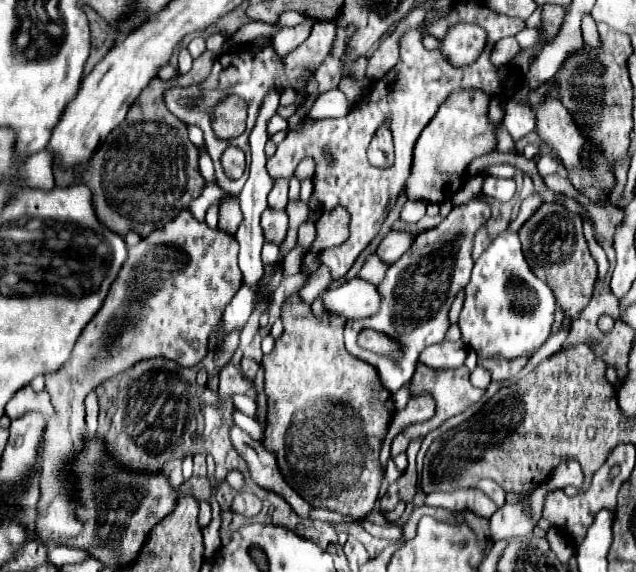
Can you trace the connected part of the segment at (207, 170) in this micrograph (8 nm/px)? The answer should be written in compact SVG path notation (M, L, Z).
M199 148L199 174L209 182L209 180L215 180L213 178L213 162L211 162L211 158L209 158L209 154L203 150L203 148Z

